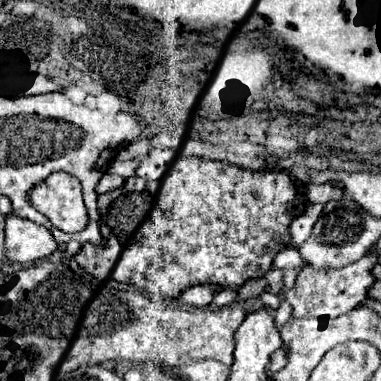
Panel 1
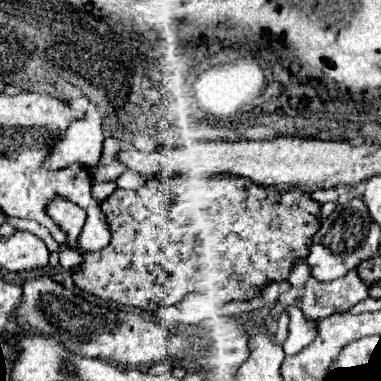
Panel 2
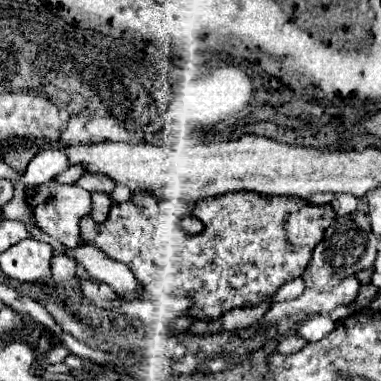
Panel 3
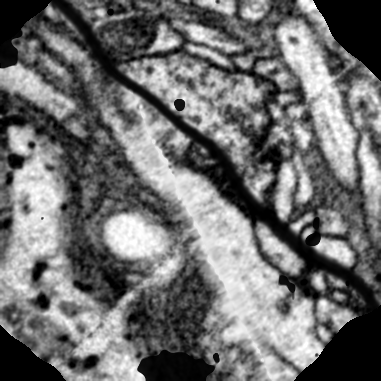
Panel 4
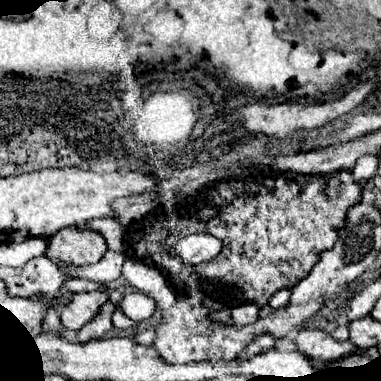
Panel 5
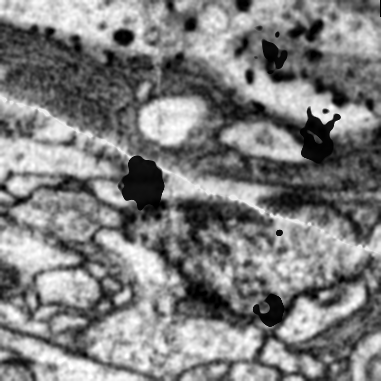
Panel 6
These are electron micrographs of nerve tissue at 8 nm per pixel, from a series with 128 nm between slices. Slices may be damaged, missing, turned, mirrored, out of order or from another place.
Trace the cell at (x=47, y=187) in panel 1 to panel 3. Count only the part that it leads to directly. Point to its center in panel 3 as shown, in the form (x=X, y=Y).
(x=252, y=244)

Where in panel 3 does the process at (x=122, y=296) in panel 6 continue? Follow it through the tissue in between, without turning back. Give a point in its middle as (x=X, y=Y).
(x=57, y=208)

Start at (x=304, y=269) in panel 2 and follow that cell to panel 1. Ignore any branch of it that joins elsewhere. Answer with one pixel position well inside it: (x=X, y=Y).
(x=289, y=258)

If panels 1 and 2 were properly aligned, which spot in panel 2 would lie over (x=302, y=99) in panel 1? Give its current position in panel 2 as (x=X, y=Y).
(x=310, y=98)

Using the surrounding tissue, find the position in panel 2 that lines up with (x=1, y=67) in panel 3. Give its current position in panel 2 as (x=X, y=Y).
(x=2, y=67)

